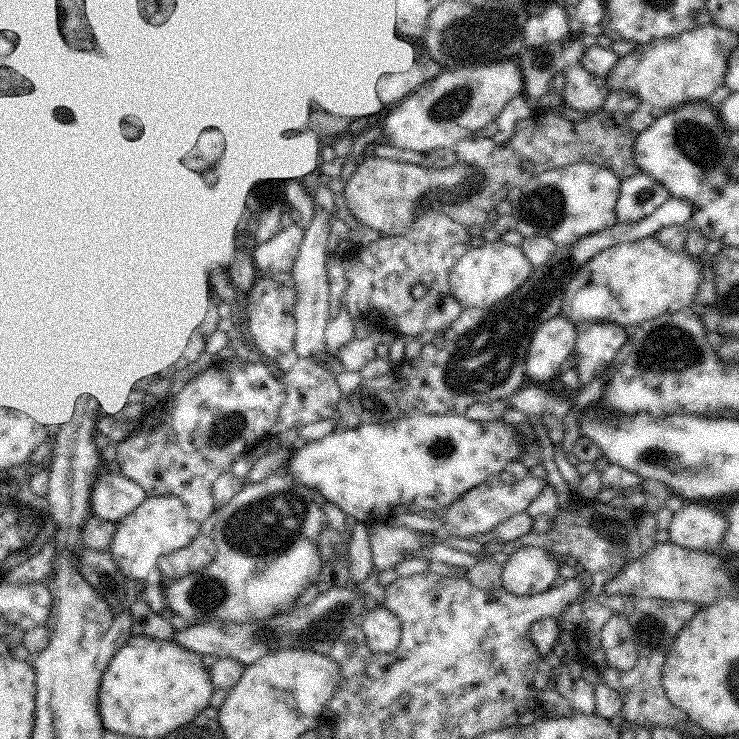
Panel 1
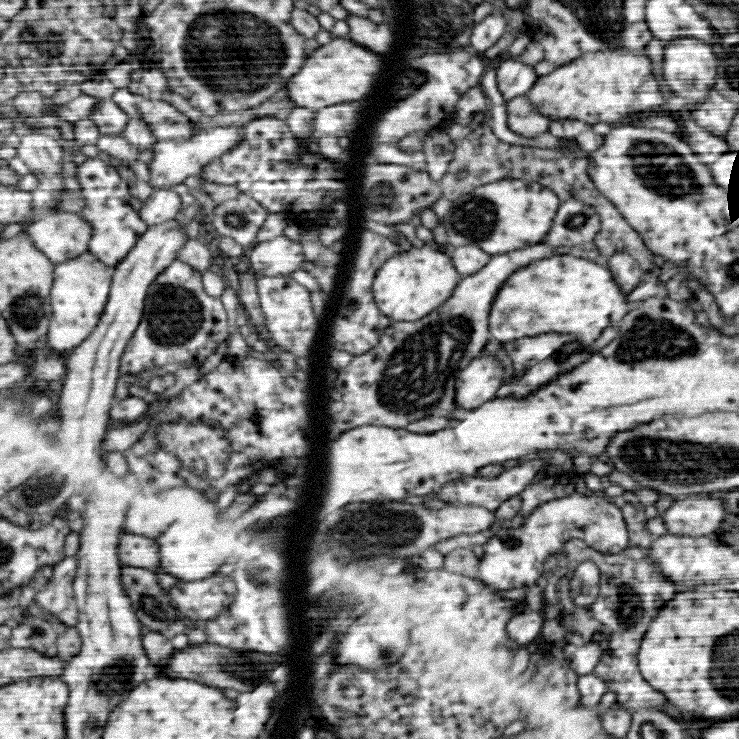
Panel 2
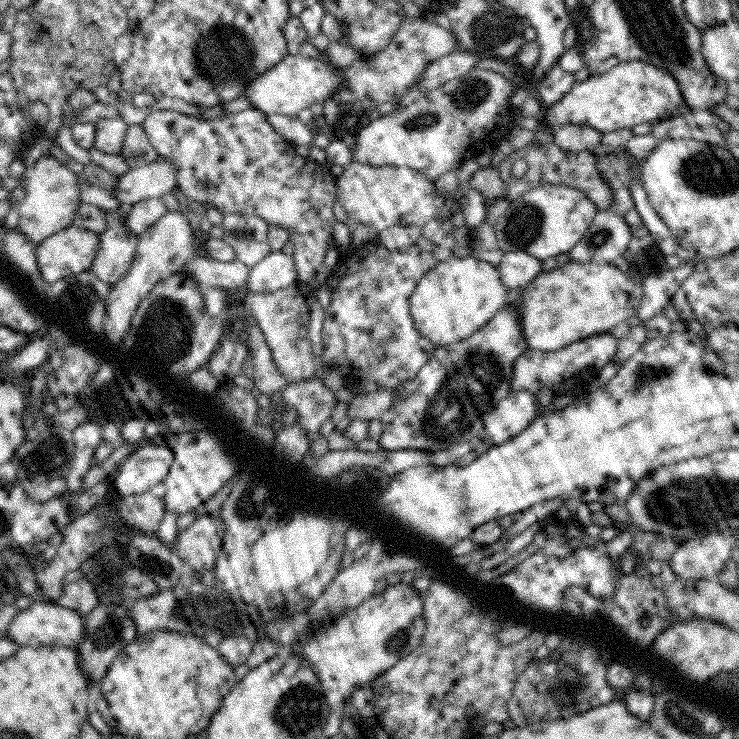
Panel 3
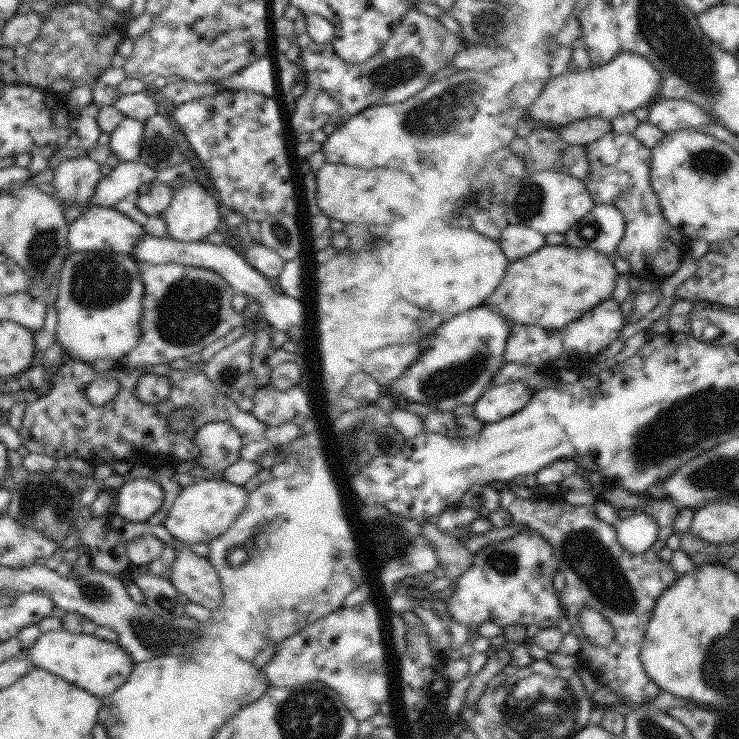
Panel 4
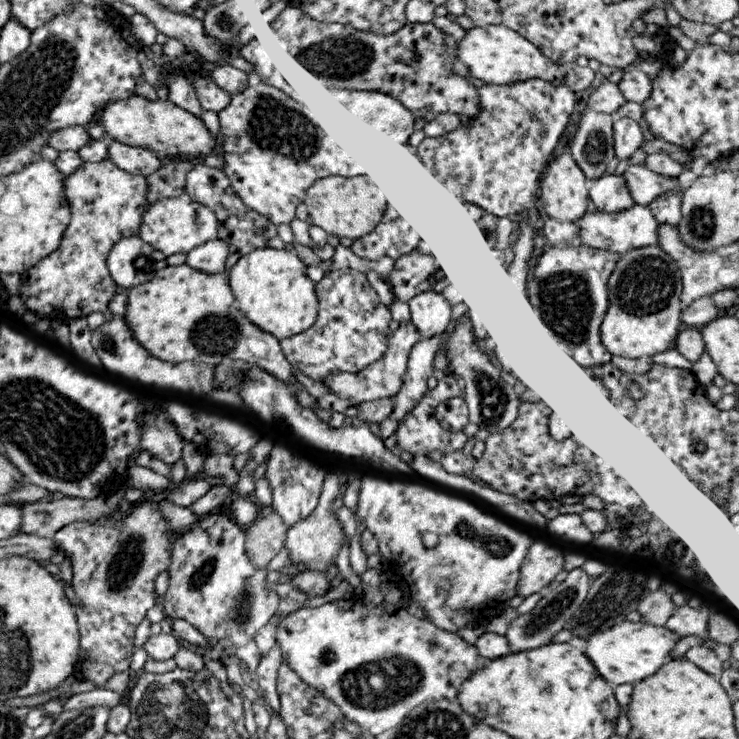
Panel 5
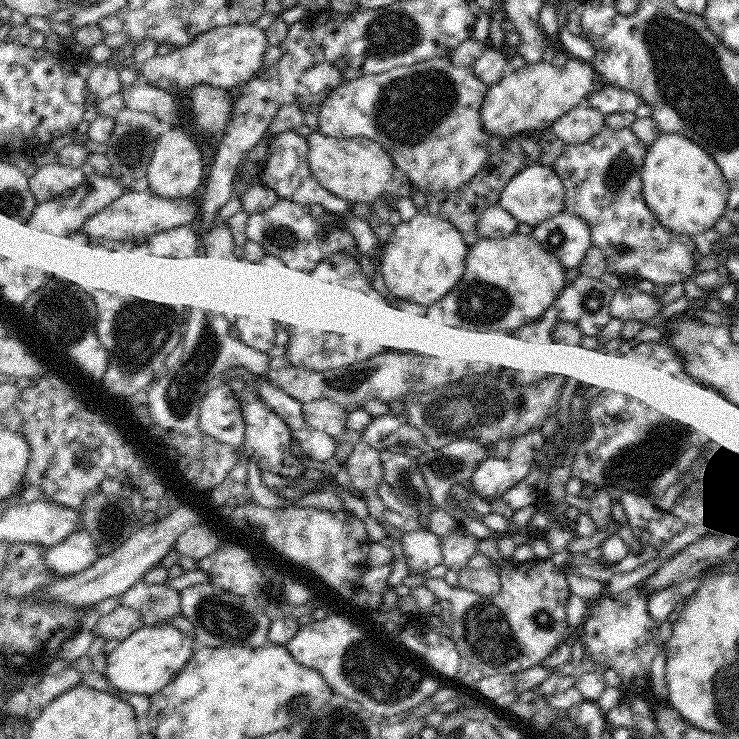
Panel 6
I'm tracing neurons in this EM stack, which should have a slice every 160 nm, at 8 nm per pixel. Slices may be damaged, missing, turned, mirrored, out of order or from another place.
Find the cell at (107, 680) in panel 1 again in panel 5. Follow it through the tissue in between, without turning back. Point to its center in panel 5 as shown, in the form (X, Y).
(550, 700)

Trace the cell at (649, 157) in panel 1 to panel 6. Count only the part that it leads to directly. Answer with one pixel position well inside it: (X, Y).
(686, 189)

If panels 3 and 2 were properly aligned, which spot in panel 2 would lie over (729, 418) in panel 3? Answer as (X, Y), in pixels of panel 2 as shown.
(730, 384)

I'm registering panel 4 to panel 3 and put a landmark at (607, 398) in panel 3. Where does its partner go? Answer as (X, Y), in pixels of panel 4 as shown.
(610, 378)

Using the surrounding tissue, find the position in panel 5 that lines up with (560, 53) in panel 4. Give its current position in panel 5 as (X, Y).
(162, 74)

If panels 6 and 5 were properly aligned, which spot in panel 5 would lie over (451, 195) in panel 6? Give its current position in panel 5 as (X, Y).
(256, 224)

